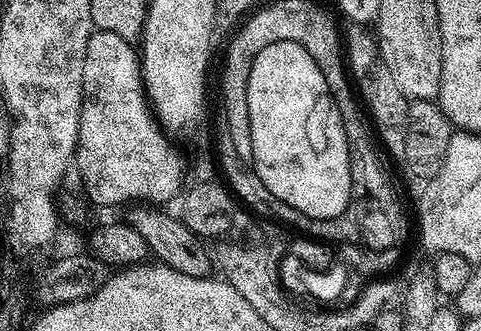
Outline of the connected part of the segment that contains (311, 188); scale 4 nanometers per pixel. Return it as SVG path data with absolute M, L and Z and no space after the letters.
M276 41L255 55L255 63L247 79L247 111L247 131L253 148L251 164L268 191L289 207L295 207L315 219L331 219L344 212L354 198L347 135L337 101L327 87L327 79L304 45L297 41Z

